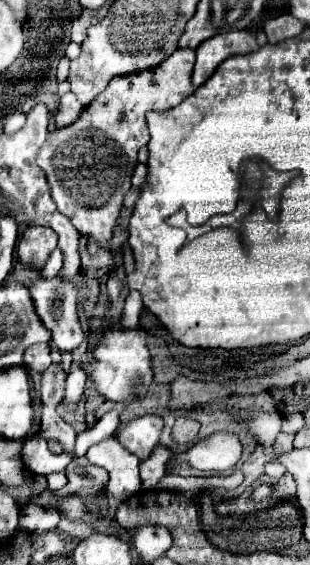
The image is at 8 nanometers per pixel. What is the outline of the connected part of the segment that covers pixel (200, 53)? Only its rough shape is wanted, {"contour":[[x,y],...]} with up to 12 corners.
{"contour":[[250,30],[222,32],[196,48],[194,86],[226,58],[260,46]]}

